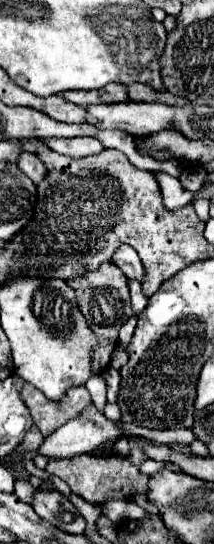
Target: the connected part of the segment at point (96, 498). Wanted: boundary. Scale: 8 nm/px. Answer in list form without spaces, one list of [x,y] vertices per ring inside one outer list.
[[[132,438],[130,440],[130,456],[128,458],[120,458],[120,456],[90,456],[90,454],[82,454],[82,456],[76,456],[76,458],[66,458],[66,460],[60,460],[60,458],[52,458],[48,460],[46,464],[46,472],[50,476],[58,476],[62,478],[74,494],[82,496],[86,502],[90,504],[106,504],[108,500],[128,500],[136,494],[140,496],[146,496],[146,484],[148,484],[148,476],[142,474],[138,468],[140,468],[140,462],[146,460],[144,452],[142,452],[142,444],[146,444],[146,440],[142,438]]]

